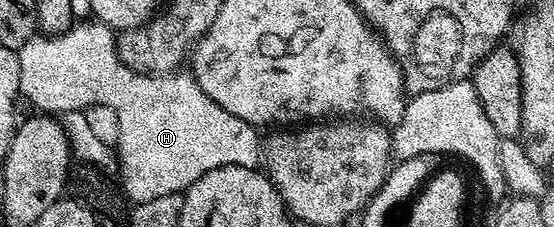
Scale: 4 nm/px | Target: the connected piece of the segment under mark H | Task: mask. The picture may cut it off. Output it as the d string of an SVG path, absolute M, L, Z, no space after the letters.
M89 21L90 23L75 22L66 31L61 34L42 34L39 33L33 39L28 41L28 45L24 45L17 51L18 64L20 65L20 85L18 90L21 98L26 99L42 113L58 113L54 111L82 111L85 107L94 107L99 103L102 107L114 111L113 118L119 125L119 139L116 144L118 150L118 171L122 174L122 183L120 179L120 190L127 200L131 199L131 204L137 205L144 201L152 201L156 197L164 197L168 193L182 193L187 187L191 187L197 179L204 177L204 173L208 173L212 169L220 169L224 165L240 165L241 167L258 167L260 163L260 135L254 124L248 121L240 121L240 117L232 117L232 113L228 113L228 109L220 109L220 105L216 105L216 101L212 101L212 97L208 97L208 93L204 93L204 89L200 89L200 85L194 80L193 74L186 73L167 73L165 75L139 75L132 69L128 69L120 61L118 56L118 48L116 46L116 35L109 27L105 27L103 23L97 21Z

